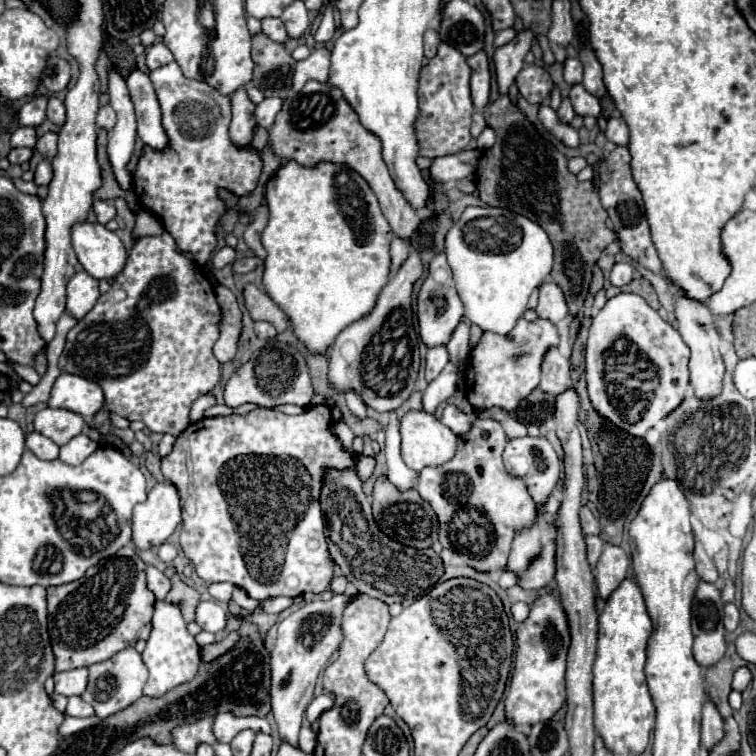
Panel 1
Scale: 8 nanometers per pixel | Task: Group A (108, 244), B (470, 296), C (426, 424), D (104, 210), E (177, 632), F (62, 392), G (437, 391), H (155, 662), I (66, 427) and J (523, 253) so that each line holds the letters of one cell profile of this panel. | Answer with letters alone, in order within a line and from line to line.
A
B J
C
D
E H
F
G
I

